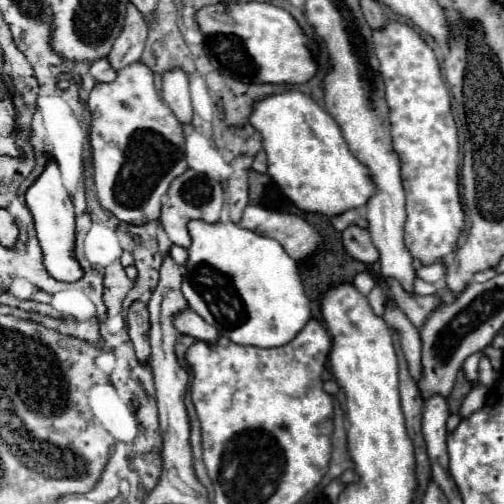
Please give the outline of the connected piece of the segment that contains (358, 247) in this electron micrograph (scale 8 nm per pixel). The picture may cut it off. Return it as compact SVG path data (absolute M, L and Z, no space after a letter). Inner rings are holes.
M349 226L345 232L343 232L343 246L347 250L347 254L363 264L369 265L379 260L379 254L377 254L377 248L373 246L371 238L369 238L369 232L363 230L363 228L357 228L357 226Z

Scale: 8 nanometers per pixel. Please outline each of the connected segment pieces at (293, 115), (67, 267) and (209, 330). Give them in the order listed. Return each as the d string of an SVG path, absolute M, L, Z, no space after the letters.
M297 90L267 96L255 104L251 124L263 136L269 176L299 210L337 216L365 206L373 196L375 186L369 178L369 170L365 170L365 164L357 162L337 122L313 98Z
M49 160L45 172L37 178L37 182L25 194L27 206L35 220L35 230L39 238L39 246L43 250L45 270L59 282L75 282L83 276L83 268L75 258L75 212L73 202L61 182L59 168L53 160Z
M189 308L175 316L175 328L179 330L179 334L193 336L195 340L203 340L203 342L207 342L211 346L217 344L217 340L221 336L215 326L209 326L197 312L193 312Z

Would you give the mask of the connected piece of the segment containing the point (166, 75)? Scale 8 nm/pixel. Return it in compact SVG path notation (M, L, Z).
M171 68L163 72L163 100L173 110L181 124L191 122L193 108L189 96L189 76L181 68Z

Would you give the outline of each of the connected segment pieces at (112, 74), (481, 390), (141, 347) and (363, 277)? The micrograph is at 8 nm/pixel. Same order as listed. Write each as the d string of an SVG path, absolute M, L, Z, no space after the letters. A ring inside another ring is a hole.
M99 58L97 62L93 62L91 66L91 76L97 82L113 82L113 78L117 78L117 70L113 70L113 66L109 66L109 58Z
M478 384L472 387L469 394L466 396L461 405L459 411L461 417L467 418L473 412L482 408L486 403L488 395L489 395L489 388L487 388L486 386Z
M133 302L129 310L129 336L135 344L135 352L141 364L149 362L149 312L141 302Z
M361 272L361 274L357 274L355 276L355 288L363 294L363 296L367 296L369 292L371 292L371 288L375 286L375 282L373 282L373 278L369 276L369 272Z

